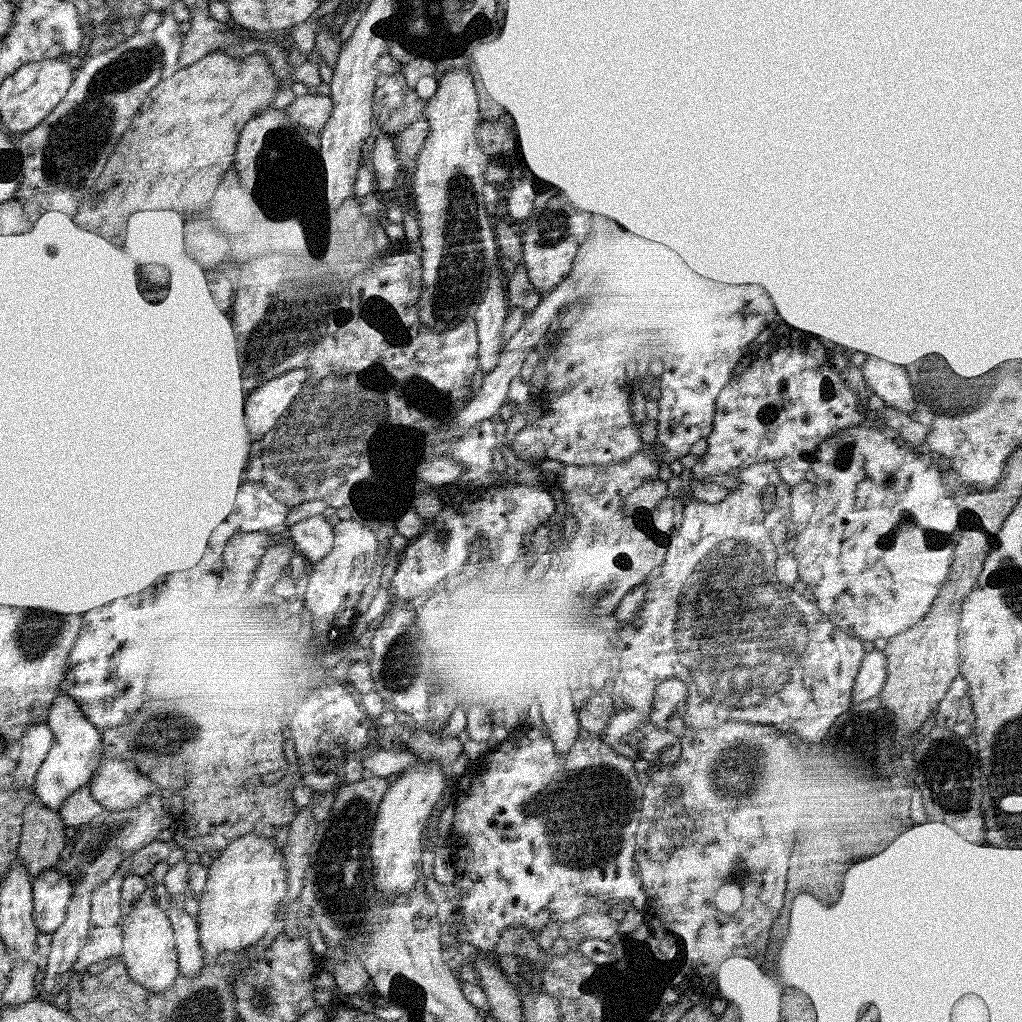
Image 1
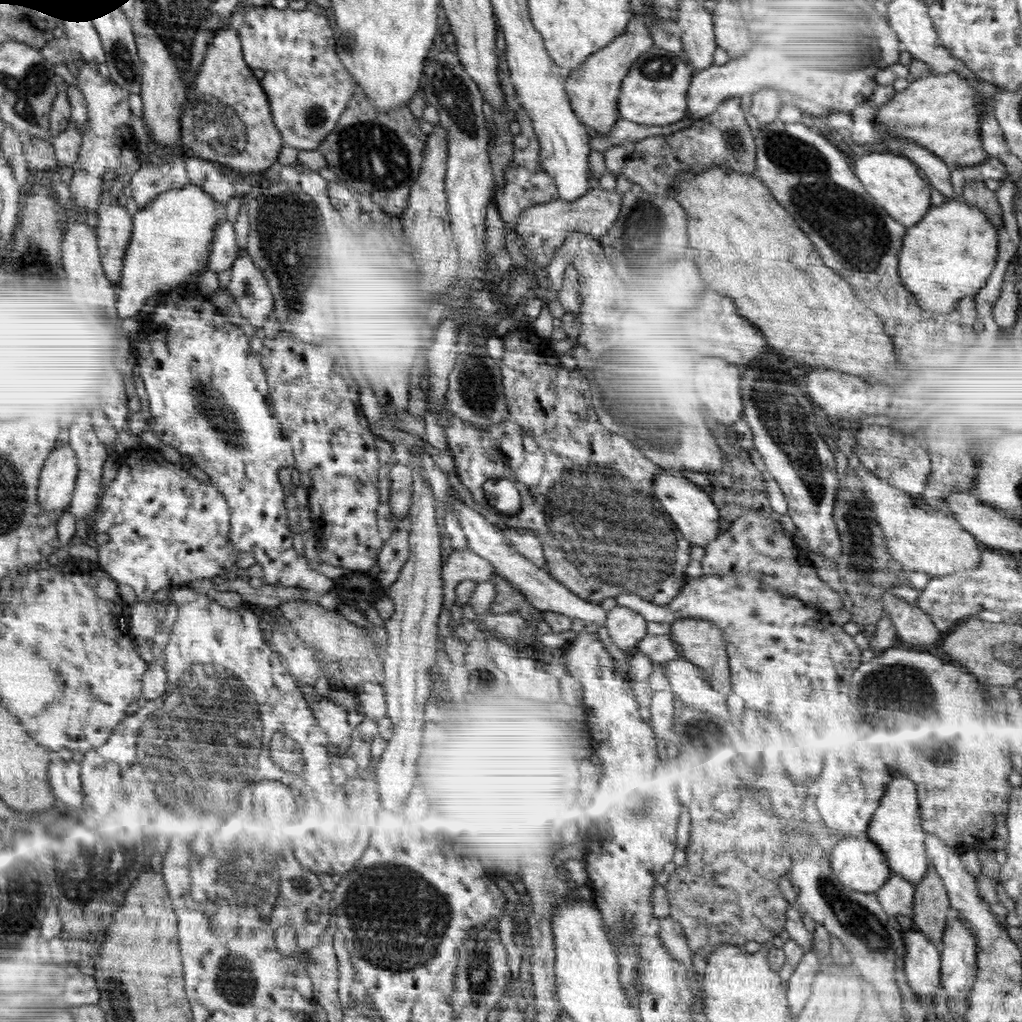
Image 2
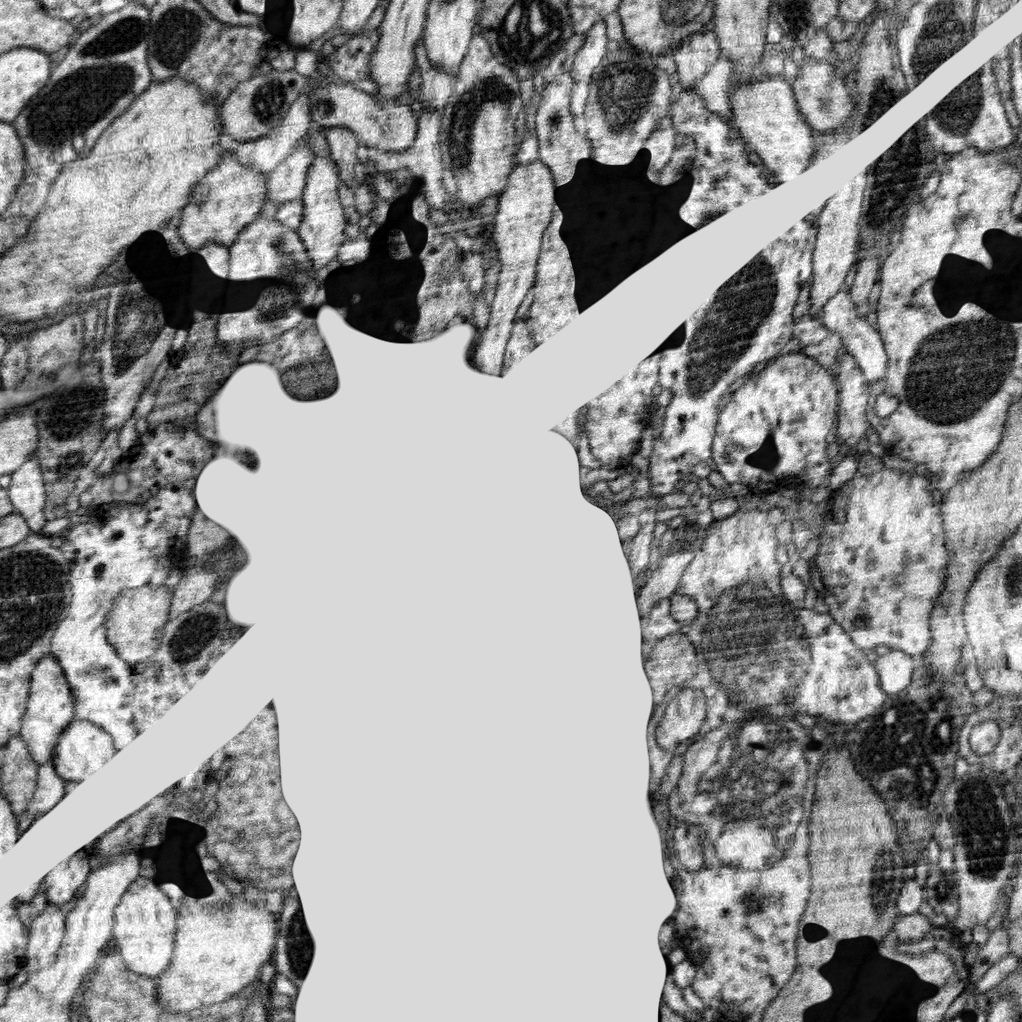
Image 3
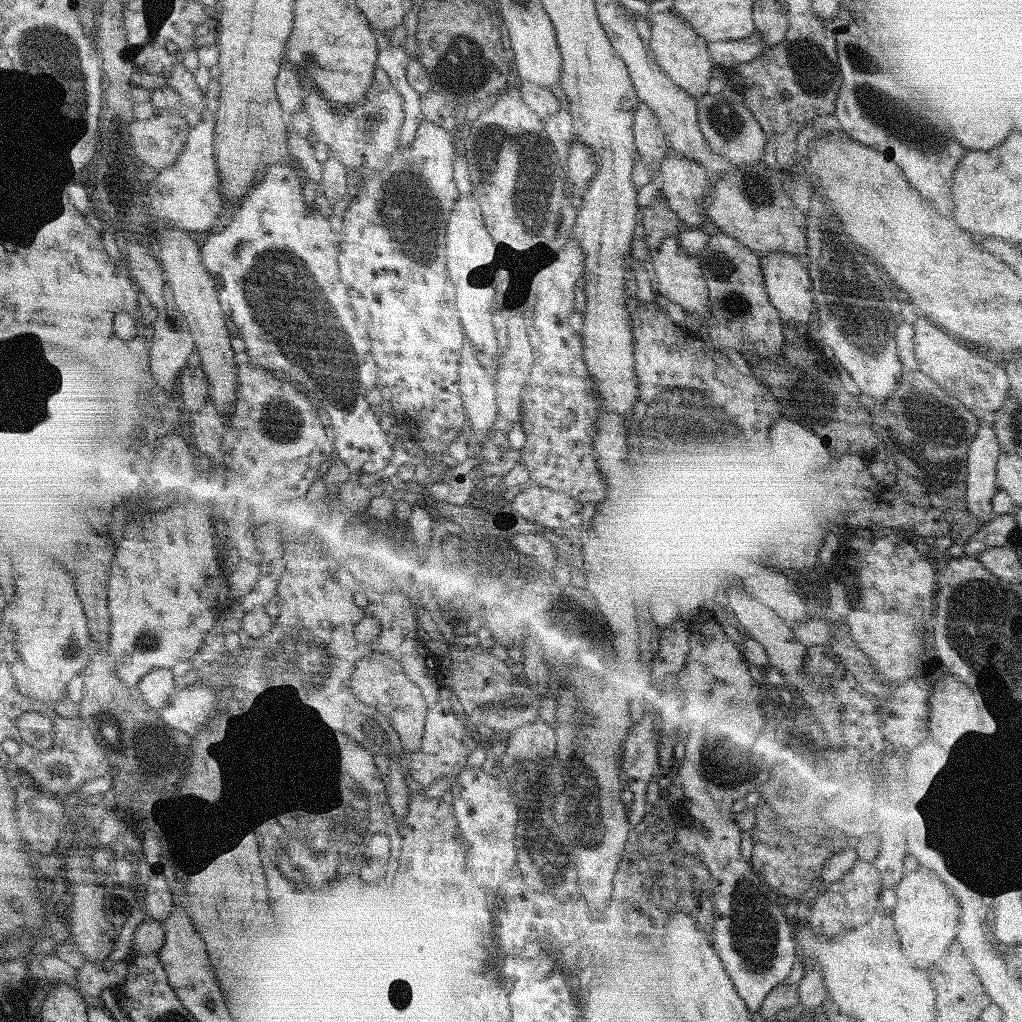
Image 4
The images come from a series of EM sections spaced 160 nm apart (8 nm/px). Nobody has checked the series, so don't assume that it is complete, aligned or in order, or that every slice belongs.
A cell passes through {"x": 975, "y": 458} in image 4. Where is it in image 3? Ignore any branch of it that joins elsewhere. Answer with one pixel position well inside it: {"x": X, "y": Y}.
{"x": 26, "y": 493}

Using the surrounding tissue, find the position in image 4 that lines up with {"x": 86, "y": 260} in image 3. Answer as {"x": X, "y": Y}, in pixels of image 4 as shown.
{"x": 917, "y": 277}

